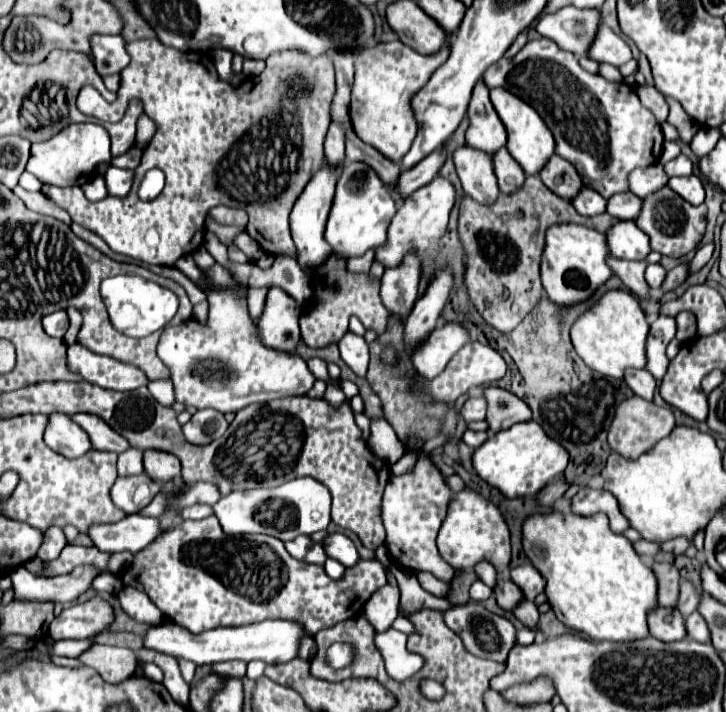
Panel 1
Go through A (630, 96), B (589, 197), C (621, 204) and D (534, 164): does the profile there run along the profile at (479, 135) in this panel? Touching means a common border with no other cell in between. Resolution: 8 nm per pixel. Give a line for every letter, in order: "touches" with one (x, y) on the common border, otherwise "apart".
A: touches (485, 83)
B: apart
C: apart
D: touches (498, 117)

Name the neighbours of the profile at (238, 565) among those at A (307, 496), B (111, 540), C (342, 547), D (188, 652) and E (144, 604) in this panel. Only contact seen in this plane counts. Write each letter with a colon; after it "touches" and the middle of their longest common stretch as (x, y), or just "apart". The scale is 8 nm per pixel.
A: touches (243, 534)
B: touches (149, 543)
C: touches (353, 564)
D: touches (236, 626)
E: touches (148, 597)

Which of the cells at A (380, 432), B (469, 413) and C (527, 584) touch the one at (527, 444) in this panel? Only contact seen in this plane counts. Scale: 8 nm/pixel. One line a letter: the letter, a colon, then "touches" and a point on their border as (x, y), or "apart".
A: apart
B: apart
C: apart

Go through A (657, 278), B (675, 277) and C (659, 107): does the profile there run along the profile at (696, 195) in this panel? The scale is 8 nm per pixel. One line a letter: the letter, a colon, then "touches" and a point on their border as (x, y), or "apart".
A: apart
B: apart
C: apart

